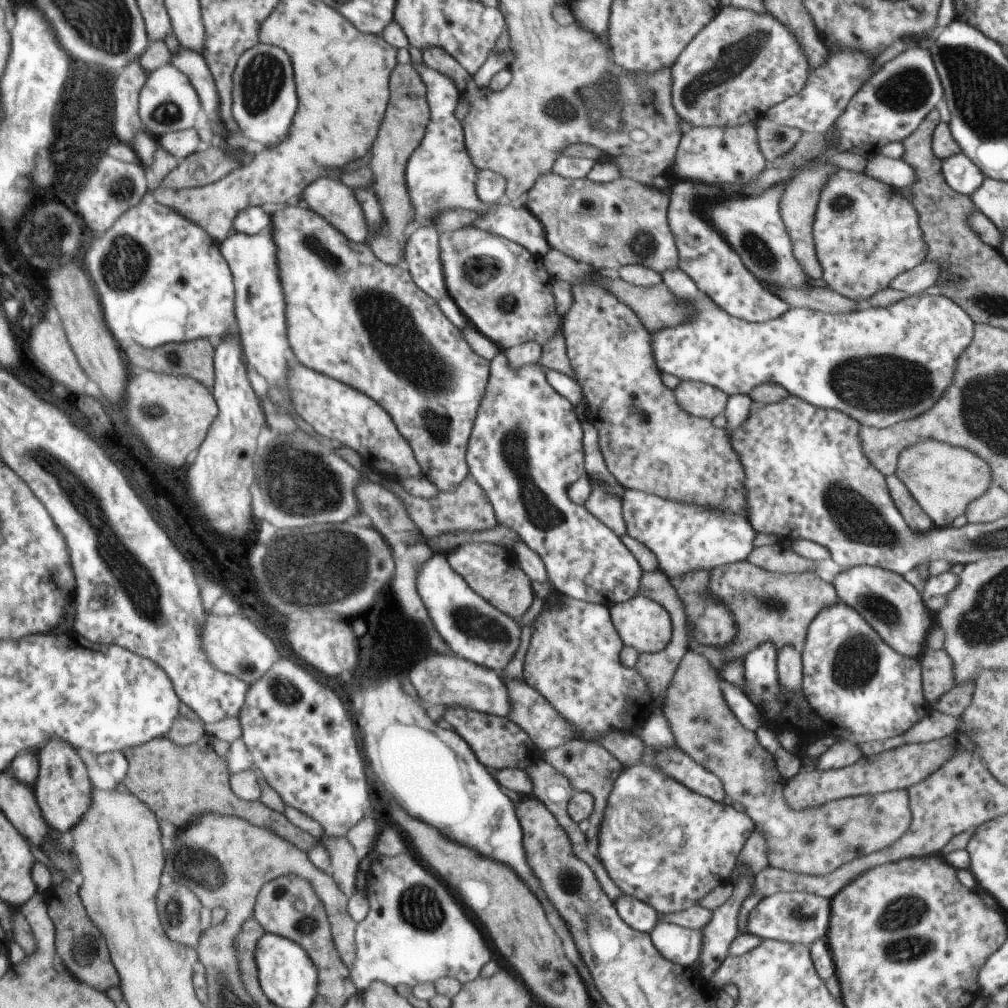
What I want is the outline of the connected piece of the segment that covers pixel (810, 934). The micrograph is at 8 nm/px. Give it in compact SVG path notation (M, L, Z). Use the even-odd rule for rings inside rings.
M808 892L775 893L763 897L747 913L744 930L759 938L777 939L809 947L816 938L827 935L828 920L831 918L831 900Z

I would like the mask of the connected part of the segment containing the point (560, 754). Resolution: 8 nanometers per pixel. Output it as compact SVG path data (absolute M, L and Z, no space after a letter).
M573 739L565 744L544 750L544 753L541 754L541 760L550 764L557 772L563 773L572 784L573 790L587 791L592 796L593 810L591 816L589 816L590 827L586 829L584 834L595 846L599 834L598 824L600 816L604 811L613 781L618 777L623 766L603 747L589 741L582 741L581 739Z

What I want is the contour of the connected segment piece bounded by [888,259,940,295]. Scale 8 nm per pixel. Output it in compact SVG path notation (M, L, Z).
M925 259L923 263L912 268L911 271L905 271L903 274L897 275L888 286L908 295L917 295L925 288L935 286L939 275L938 264Z

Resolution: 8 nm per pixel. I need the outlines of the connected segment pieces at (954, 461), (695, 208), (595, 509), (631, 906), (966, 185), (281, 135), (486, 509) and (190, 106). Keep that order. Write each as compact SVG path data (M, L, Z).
M933 439L905 447L896 460L894 475L905 485L933 526L940 528L951 526L953 518L964 514L968 504L992 485L988 464L977 464L973 453Z
M679 179L667 192L669 204L667 208L668 227L672 231L679 255L676 266L681 269L698 289L722 311L732 317L749 321L750 323L767 322L777 319L788 311L789 304L775 293L764 287L747 269L747 266L737 256L729 244L703 218L703 202L707 200L727 200L743 197L747 194L745 188L734 187L725 183L707 184L703 181Z
M586 477L590 482L590 492L587 495L582 507L593 517L601 521L601 524L608 526L618 537L626 534L624 520L621 514L621 497L607 493L602 488L602 483L593 481Z
M621 893L616 898L615 907L621 920L639 932L648 933L656 923L658 914L648 904L632 896Z
M963 153L950 156L941 162L944 180L958 193L971 197L972 192L981 186L984 174Z
M259 42L241 56L234 75L232 109L245 140L268 147L286 138L300 104L295 86L292 57L284 48Z
M467 475L467 478L463 480L455 489L453 489L451 492L445 492L443 490L438 490L431 498L423 498L423 497L414 497L410 494L407 494L399 485L398 482L395 482L394 479L389 480L383 480L379 485L385 487L386 489L389 489L391 492L394 492L403 503L403 506L405 507L405 510L407 511L407 514L409 515L409 518L415 523L415 526L420 531L420 534L425 538L425 543L427 543L427 546L432 550L432 547L429 546L428 542L431 541L434 537L437 537L438 535L447 535L448 533L478 533L481 531L489 531L495 526L499 526L496 517L495 517L495 509L493 509L493 504L491 503L491 500L489 500L487 494L484 492L484 489L480 487L475 481L475 478L471 475Z
M171 64L163 65L148 76L140 94L139 112L144 128L155 139L170 132L192 129L195 124L195 114L199 112L201 105L203 106L203 101L199 100L200 93L183 71Z

